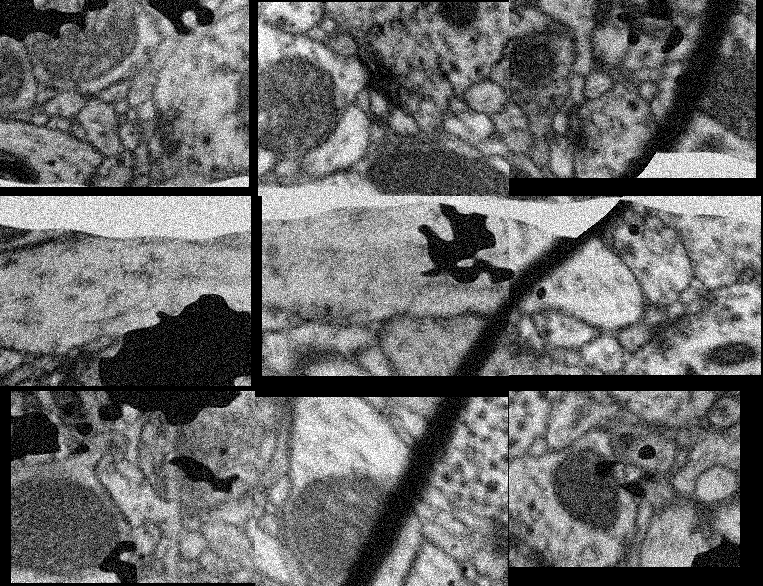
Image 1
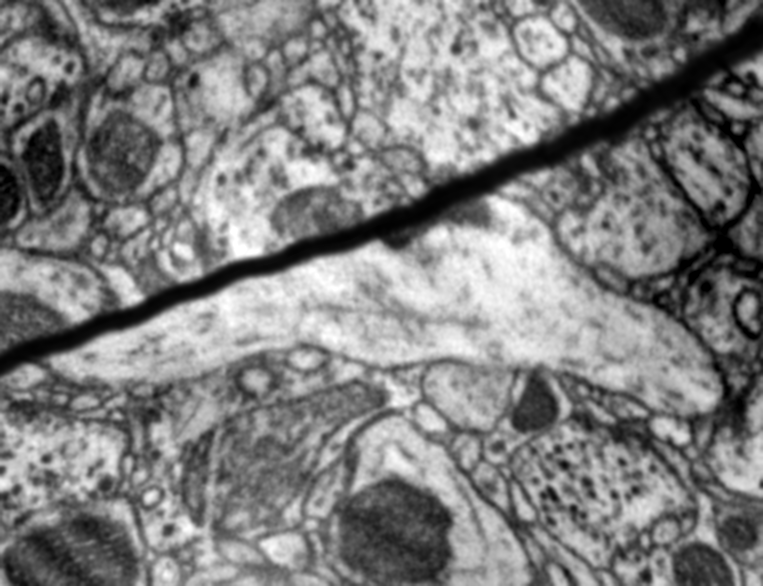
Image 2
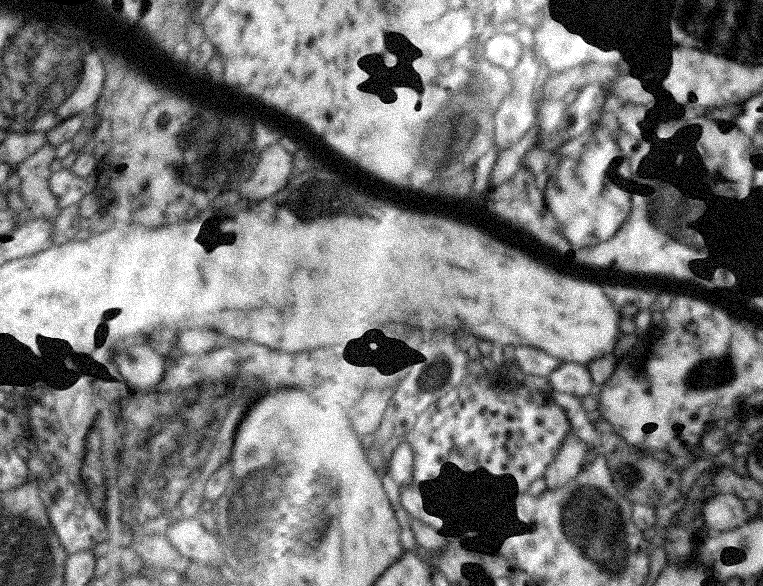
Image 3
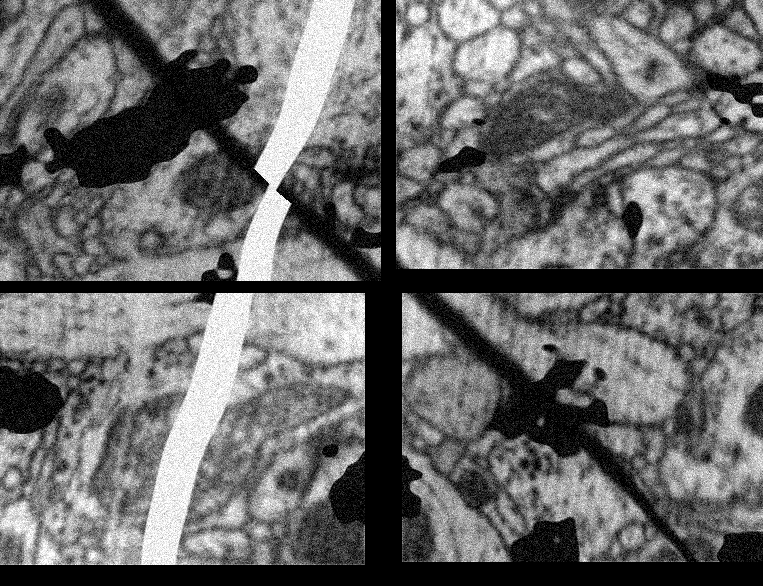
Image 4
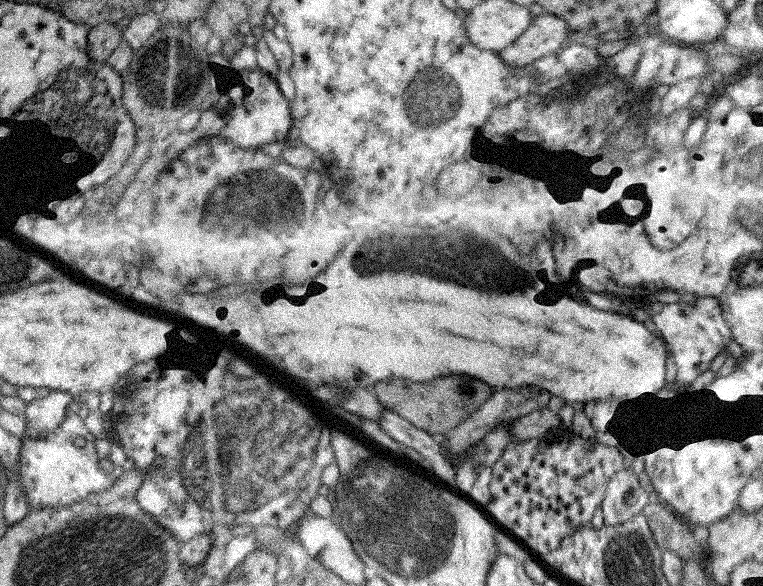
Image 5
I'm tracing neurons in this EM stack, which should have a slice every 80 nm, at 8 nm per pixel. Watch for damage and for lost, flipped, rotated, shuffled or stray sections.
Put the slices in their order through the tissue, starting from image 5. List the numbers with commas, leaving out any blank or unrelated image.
5, 1, 3, 2, 4

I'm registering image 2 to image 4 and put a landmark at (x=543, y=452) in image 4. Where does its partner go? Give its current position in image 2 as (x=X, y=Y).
(x=557, y=459)

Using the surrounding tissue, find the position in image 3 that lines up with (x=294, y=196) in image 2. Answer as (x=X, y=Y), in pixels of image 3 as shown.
(x=194, y=115)

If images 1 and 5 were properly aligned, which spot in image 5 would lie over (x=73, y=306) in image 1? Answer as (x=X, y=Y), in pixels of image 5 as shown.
(x=102, y=341)

